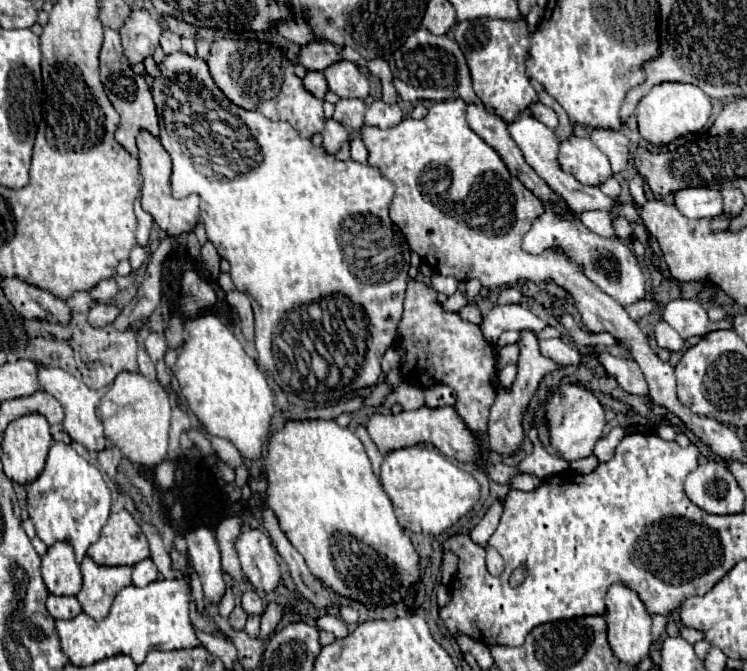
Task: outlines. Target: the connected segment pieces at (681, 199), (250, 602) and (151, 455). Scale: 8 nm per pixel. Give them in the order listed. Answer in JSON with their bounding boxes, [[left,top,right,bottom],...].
[[675,188,723,218],[241,590,263,616],[99,372,171,468]]

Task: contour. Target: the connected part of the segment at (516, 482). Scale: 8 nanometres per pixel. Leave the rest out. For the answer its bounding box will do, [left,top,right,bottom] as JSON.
[511,474,541,492]

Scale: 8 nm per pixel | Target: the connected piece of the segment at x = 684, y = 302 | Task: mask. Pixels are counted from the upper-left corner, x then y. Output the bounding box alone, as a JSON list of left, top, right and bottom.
[662,297,731,338]

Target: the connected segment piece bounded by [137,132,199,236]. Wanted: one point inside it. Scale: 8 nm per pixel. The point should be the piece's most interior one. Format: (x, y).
(175, 217)

